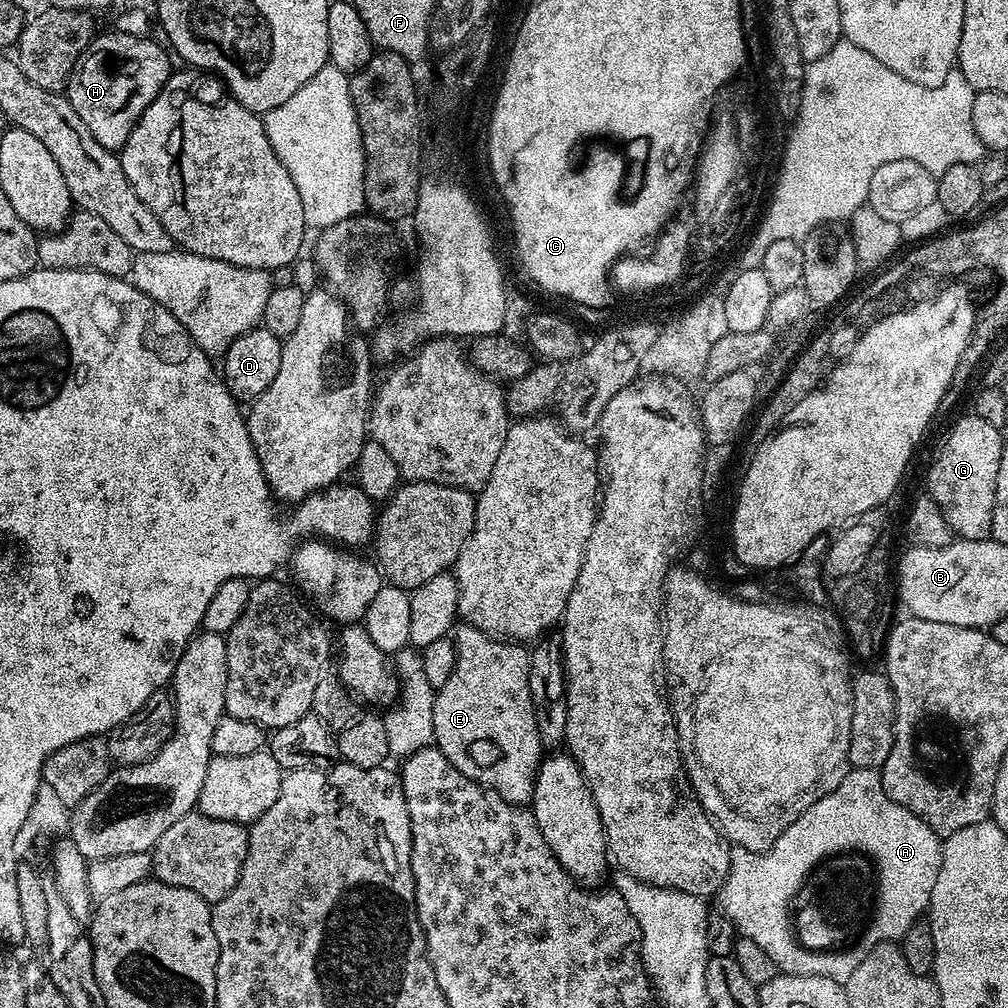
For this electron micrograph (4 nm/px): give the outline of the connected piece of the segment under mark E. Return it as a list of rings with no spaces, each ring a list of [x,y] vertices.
[[[467,622],[455,629],[454,643],[454,674],[435,693],[433,702],[435,747],[466,778],[487,784],[506,802],[531,805],[542,745],[530,694],[529,649],[523,643],[491,636]]]

